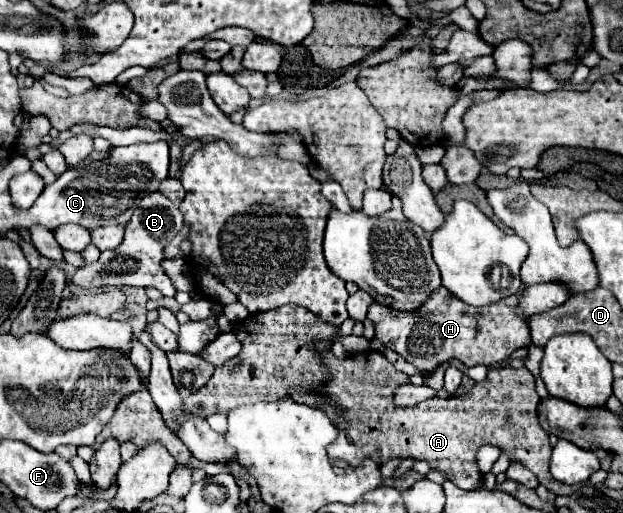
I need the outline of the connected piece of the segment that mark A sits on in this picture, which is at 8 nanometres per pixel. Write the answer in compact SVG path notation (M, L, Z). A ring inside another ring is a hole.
M317 344L317 352L331 368L329 384L325 384L327 398L339 402L351 416L351 442L365 458L381 464L393 458L425 460L433 470L445 474L455 486L473 490L481 482L475 454L481 446L491 444L509 456L509 462L521 462L535 472L539 482L553 494L571 494L567 484L557 482L549 474L551 446L549 436L537 422L539 396L531 372L523 368L491 368L483 382L477 382L467 394L451 398L429 398L413 408L397 408L393 404L393 390L409 382L409 376L395 370L379 352L367 350L363 354L349 354L339 362L325 344Z

